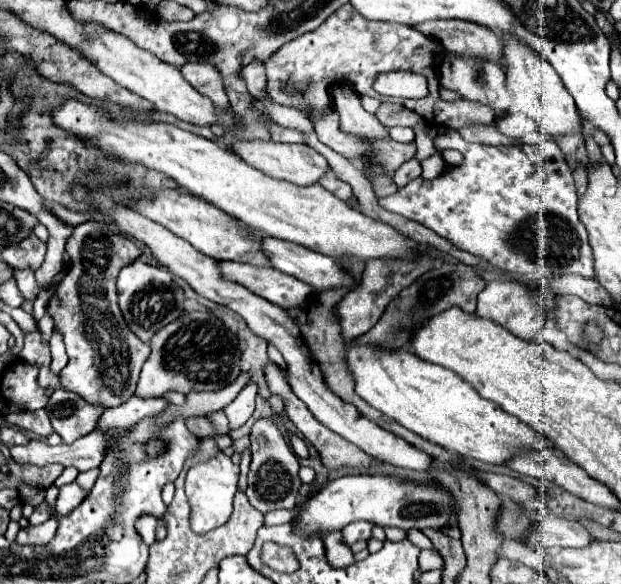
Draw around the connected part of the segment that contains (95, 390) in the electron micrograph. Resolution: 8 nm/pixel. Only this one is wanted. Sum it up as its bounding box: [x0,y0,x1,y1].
[46,221,150,409]

